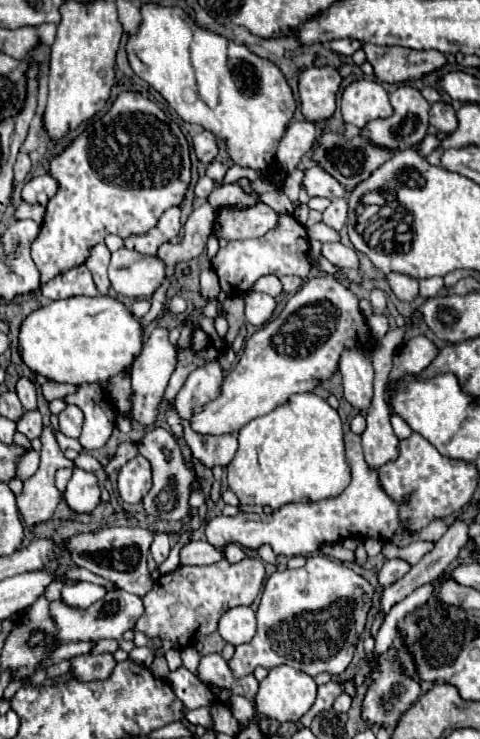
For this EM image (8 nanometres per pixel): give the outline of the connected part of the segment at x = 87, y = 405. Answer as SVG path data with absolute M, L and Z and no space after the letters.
M82 384L76 394L64 398L68 404L78 406L86 420L80 434L80 444L86 450L104 448L114 430L114 412L110 398L98 384Z

